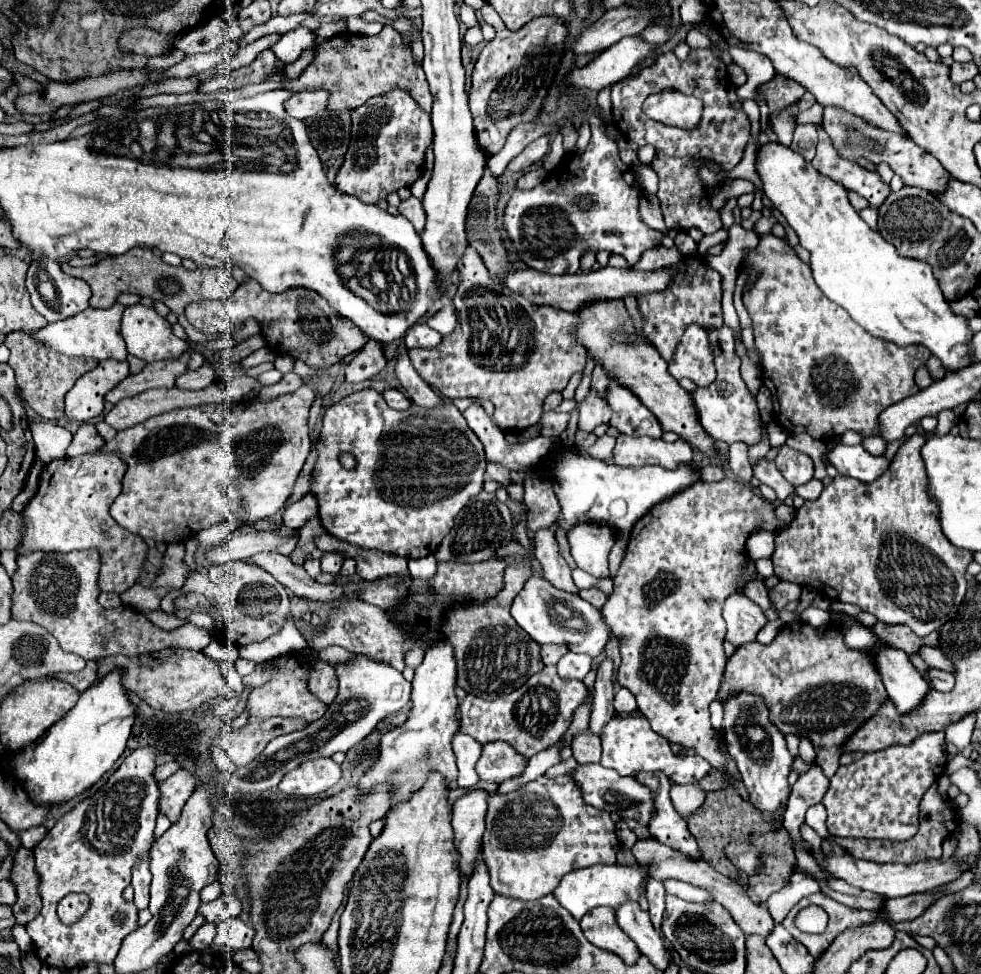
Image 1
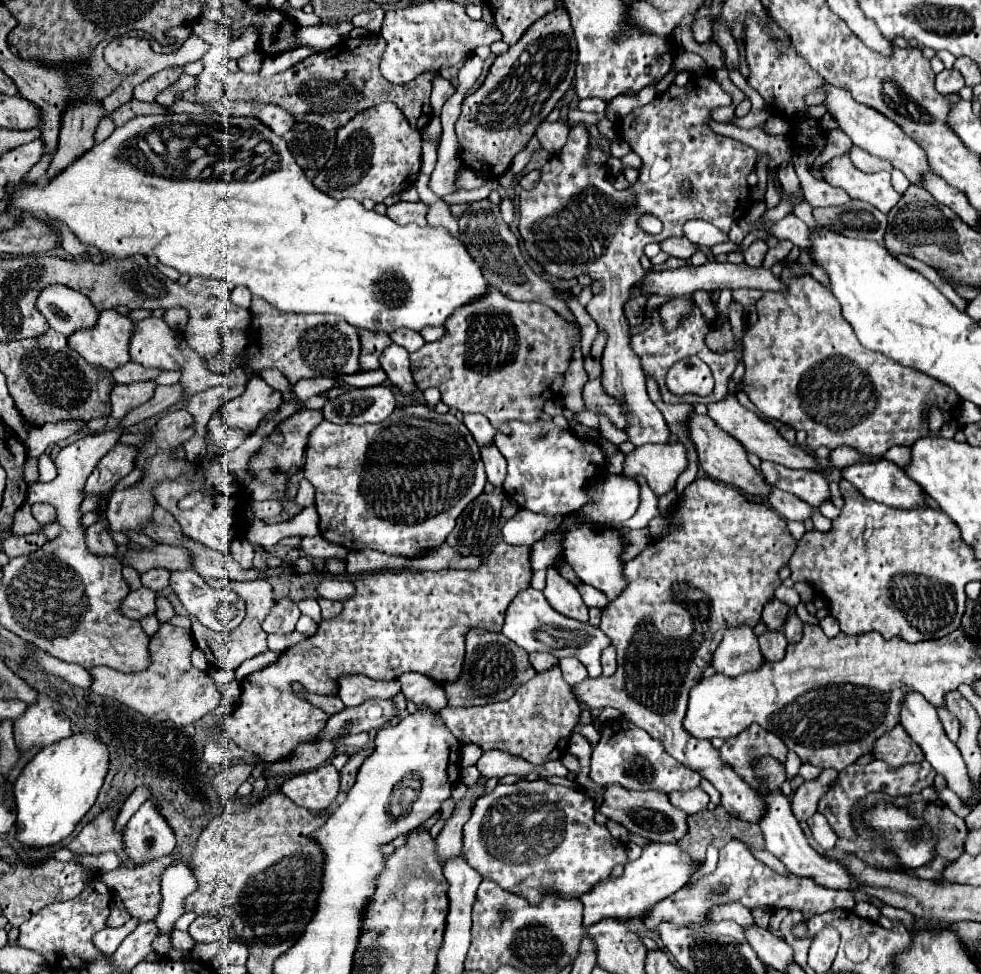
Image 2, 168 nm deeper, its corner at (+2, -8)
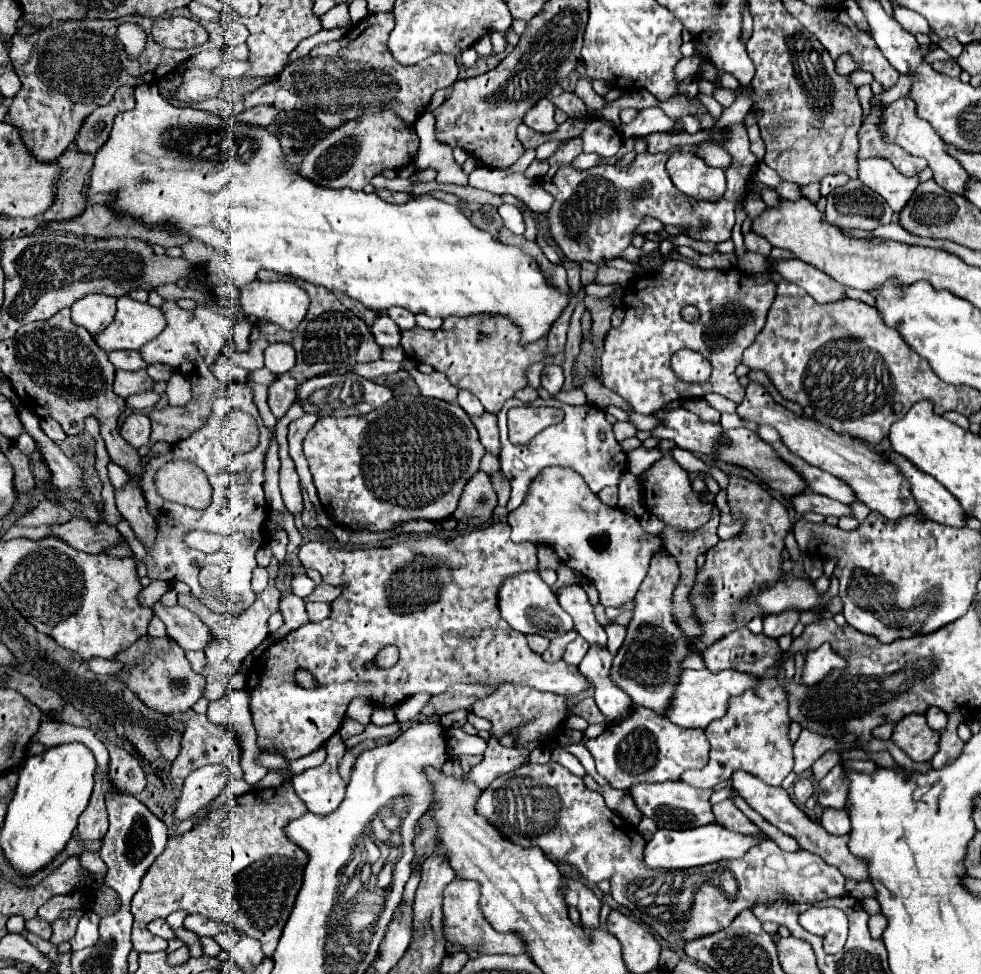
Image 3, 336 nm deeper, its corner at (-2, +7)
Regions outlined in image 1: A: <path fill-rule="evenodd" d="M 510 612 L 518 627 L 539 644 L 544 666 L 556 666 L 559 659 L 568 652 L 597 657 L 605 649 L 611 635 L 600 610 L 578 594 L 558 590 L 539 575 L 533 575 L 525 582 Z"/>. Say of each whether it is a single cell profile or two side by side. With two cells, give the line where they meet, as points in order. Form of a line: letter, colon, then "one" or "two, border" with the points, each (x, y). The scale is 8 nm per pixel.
A: two, border (540, 646), (544, 643), (563, 644), (569, 651)

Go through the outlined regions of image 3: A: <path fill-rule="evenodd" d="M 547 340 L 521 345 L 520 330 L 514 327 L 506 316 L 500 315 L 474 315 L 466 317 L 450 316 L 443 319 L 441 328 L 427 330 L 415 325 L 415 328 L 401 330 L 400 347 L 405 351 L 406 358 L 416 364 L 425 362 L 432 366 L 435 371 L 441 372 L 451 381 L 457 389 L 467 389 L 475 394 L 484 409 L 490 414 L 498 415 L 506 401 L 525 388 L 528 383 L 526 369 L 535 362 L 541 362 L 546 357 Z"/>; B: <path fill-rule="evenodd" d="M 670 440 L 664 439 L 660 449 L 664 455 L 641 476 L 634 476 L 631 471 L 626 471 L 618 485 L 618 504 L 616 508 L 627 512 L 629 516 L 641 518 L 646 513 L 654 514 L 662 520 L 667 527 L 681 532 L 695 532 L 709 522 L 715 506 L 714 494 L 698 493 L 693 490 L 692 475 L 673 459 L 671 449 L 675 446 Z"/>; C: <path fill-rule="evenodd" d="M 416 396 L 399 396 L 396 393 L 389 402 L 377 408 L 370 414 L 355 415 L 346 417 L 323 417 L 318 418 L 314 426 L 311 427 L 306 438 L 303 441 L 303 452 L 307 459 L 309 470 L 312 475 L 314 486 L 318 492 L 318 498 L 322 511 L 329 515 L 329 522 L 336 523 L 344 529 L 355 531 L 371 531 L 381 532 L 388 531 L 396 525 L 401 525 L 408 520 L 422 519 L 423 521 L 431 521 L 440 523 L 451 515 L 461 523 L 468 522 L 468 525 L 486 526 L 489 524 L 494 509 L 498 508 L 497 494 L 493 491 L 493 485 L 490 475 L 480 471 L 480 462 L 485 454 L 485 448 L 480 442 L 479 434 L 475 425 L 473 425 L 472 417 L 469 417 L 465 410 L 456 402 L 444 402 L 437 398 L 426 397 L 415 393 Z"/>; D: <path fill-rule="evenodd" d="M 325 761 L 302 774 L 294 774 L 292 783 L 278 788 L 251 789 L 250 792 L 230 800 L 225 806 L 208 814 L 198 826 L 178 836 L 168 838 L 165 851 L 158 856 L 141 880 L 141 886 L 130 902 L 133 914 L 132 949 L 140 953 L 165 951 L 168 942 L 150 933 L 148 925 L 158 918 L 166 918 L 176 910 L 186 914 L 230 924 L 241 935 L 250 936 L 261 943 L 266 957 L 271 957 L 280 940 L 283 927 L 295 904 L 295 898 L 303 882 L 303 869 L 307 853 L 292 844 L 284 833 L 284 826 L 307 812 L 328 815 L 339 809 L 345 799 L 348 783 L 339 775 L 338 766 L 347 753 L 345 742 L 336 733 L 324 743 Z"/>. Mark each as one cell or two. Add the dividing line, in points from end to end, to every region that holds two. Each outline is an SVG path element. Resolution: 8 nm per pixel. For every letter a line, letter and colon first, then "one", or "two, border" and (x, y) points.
A: one
B: two, border (638, 476), (641, 489), (640, 499), (648, 512)
C: two, border (479, 471), (462, 488), (457, 507), (452, 515)
D: two, border (292, 783), (294, 792), (304, 803), (308, 811)

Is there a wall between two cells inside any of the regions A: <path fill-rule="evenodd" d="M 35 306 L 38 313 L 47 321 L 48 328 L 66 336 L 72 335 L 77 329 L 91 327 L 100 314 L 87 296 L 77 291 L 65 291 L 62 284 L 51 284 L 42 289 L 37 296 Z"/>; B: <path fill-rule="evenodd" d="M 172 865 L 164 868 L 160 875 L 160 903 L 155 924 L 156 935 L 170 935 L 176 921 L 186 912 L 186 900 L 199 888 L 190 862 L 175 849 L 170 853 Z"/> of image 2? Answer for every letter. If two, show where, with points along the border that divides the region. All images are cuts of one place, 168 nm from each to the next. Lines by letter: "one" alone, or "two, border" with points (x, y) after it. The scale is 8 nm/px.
A: one
B: one

